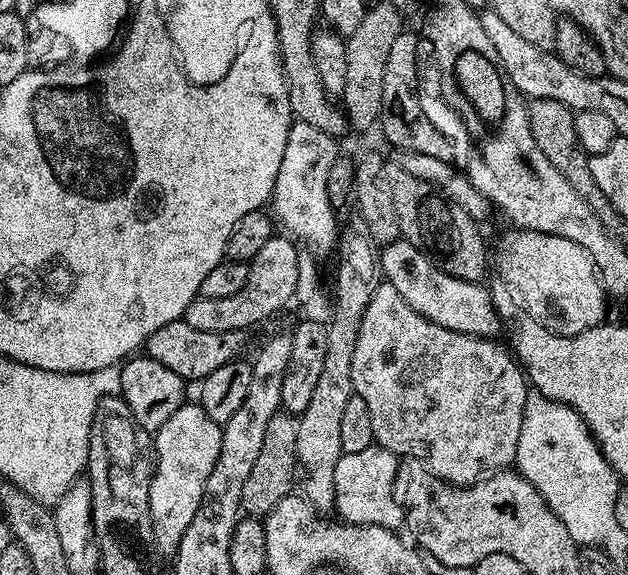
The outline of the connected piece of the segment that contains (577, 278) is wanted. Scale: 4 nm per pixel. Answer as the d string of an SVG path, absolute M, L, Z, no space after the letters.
M516 228L510 231L499 244L497 260L497 270L504 283L502 291L509 299L510 305L557 337L571 338L601 325L608 315L606 312L609 298L591 252L567 237Z

